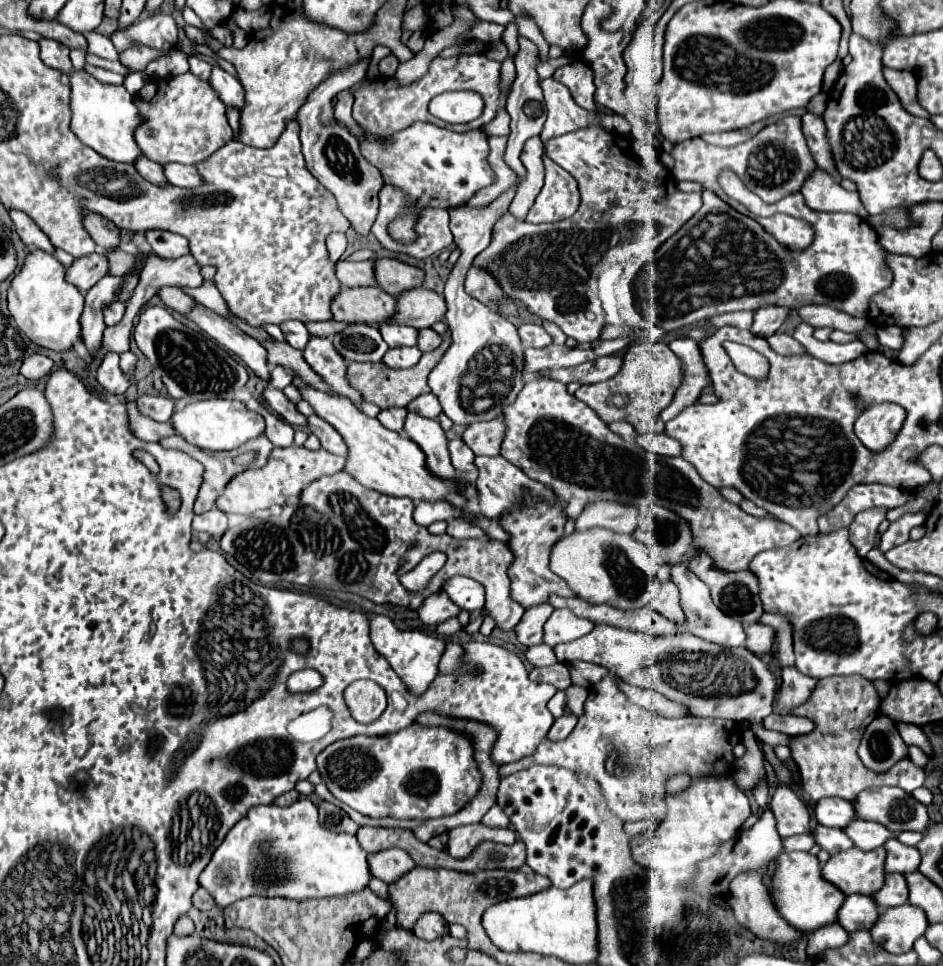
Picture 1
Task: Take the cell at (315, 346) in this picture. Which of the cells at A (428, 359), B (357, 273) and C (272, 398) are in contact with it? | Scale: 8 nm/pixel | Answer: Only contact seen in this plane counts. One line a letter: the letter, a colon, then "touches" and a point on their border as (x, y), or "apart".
A: touches (349, 384)
B: apart
C: apart

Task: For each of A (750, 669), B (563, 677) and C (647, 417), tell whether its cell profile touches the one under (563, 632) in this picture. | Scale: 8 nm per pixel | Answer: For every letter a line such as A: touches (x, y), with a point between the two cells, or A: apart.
A: touches (574, 639)
B: apart
C: apart

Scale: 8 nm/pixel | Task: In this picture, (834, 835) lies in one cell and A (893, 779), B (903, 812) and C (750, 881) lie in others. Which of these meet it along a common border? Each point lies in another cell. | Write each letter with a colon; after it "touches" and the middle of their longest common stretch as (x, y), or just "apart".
A: apart
B: apart
C: apart

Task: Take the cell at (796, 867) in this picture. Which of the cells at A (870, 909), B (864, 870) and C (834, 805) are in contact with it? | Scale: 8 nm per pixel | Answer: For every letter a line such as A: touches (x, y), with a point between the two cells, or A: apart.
A: touches (840, 909)
B: touches (831, 882)
C: apart

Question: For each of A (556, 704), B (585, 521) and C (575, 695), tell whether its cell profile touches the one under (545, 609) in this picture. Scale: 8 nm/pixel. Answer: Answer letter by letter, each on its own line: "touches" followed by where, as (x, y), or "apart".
A: apart
B: apart
C: apart

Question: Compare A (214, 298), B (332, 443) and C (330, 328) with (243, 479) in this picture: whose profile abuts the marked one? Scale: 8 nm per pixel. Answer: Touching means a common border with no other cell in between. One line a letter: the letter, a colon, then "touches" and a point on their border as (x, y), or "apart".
A: apart
B: touches (333, 452)
C: apart

